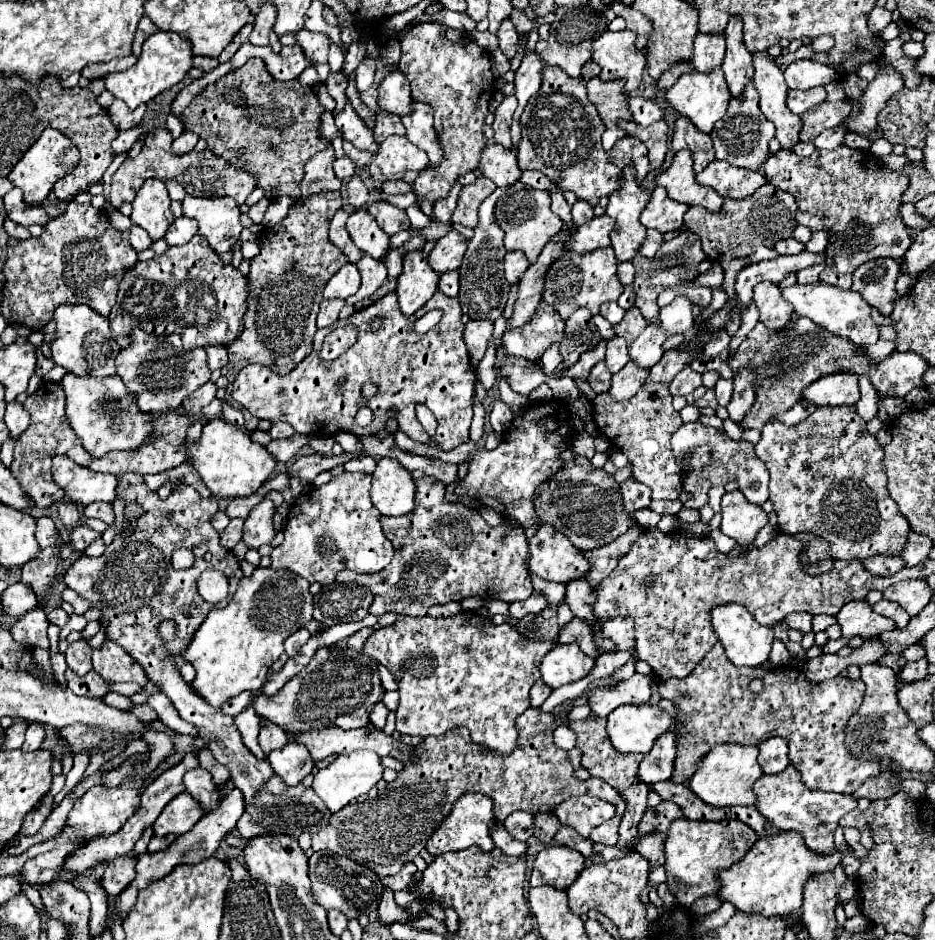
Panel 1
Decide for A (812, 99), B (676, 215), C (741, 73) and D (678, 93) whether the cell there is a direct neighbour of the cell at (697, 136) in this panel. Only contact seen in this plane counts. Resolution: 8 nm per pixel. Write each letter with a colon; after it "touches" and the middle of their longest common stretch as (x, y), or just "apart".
A: apart
B: apart
C: apart
D: touches (694, 124)

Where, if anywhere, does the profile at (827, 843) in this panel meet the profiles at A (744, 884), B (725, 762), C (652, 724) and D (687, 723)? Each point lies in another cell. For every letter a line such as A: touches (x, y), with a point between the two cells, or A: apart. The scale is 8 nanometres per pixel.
A: touches (805, 843)
B: touches (753, 789)
C: apart
D: touches (814, 788)

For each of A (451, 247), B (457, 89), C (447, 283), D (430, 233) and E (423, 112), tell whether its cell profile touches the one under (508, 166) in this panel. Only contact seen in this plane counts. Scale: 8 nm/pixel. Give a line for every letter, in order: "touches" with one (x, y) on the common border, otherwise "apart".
A: apart
B: touches (479, 158)
C: apart
D: apart
E: apart

